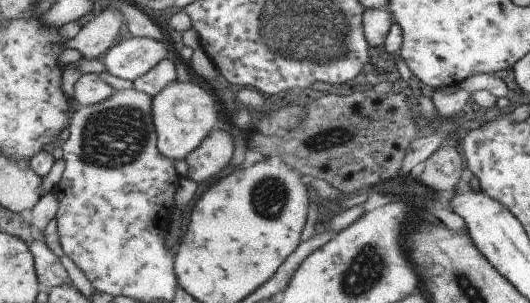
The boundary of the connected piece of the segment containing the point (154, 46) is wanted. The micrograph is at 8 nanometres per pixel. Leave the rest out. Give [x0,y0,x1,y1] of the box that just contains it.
[104,36,168,83]

